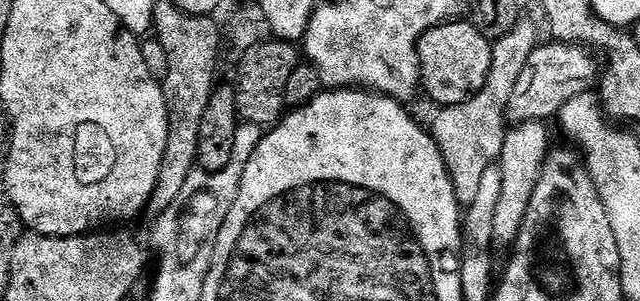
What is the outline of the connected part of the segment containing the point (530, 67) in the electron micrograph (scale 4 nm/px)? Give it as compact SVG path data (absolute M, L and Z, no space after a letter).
M560 41L542 42L538 45L527 59L527 63L523 66L523 71L519 75L519 79L515 83L514 91L505 104L505 115L510 124L518 124L525 122L549 121L549 118L558 116L561 107L571 99L571 97L579 97L586 94L590 90L589 87L598 82L599 79L599 63L592 59L590 52L584 46L575 43L563 43Z

